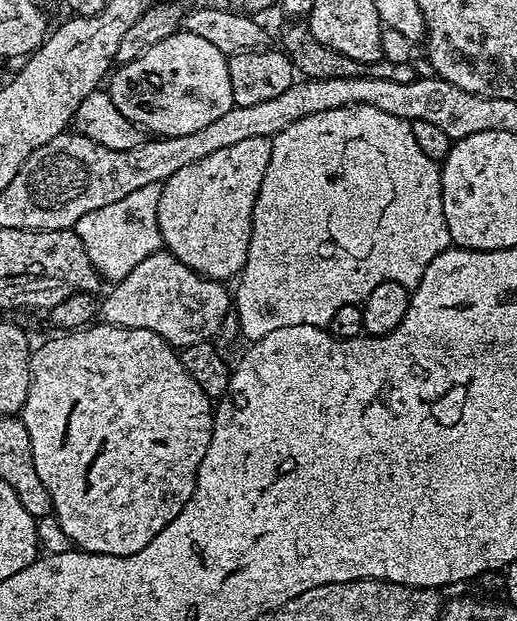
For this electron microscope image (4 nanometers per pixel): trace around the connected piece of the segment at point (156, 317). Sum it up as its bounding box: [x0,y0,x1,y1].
[99,249,231,349]

